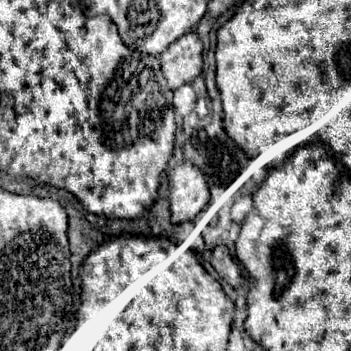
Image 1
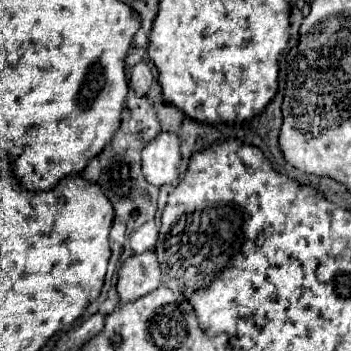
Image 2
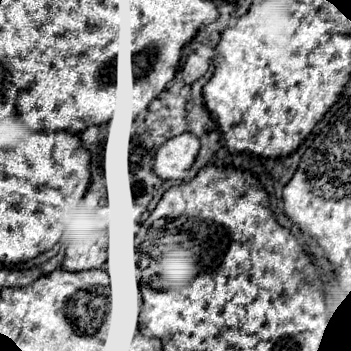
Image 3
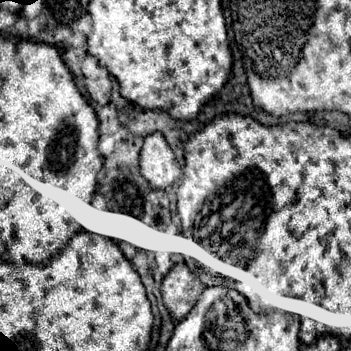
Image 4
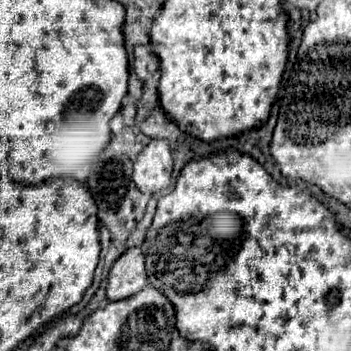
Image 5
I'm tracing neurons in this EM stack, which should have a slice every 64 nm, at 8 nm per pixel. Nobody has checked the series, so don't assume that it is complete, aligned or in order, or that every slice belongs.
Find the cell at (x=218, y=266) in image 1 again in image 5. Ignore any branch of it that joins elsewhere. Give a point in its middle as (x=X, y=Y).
(x=146, y=63)

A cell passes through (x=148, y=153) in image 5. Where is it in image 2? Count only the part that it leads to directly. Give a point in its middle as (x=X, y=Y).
(x=161, y=159)

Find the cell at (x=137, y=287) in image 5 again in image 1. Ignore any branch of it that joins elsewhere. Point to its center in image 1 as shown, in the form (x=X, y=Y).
(x=181, y=62)

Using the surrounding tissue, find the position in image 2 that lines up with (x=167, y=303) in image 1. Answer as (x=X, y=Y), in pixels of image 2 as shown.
(x=209, y=56)

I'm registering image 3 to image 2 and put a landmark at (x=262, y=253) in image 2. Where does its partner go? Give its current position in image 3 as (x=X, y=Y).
(x=227, y=283)

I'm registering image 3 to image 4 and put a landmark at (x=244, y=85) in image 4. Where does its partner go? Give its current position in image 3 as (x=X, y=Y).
(x=285, y=174)

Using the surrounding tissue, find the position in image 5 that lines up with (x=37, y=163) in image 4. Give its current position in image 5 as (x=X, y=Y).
(x=59, y=99)

